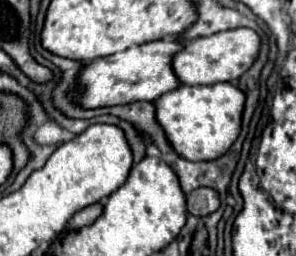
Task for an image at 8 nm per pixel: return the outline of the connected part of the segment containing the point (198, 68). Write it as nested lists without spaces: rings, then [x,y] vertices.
[[[247,27],[229,29],[227,33],[215,33],[211,37],[199,37],[185,45],[183,51],[179,51],[173,57],[173,71],[185,85],[211,85],[219,81],[235,83],[259,57],[261,49],[261,37]]]

